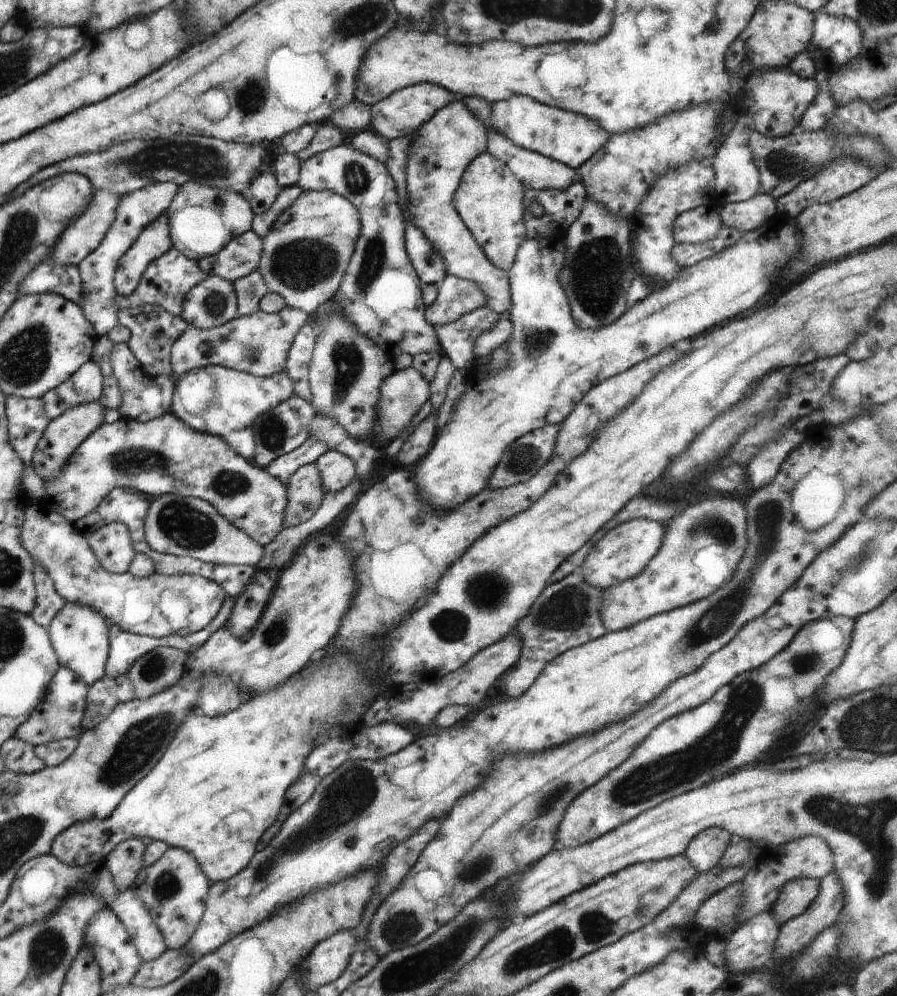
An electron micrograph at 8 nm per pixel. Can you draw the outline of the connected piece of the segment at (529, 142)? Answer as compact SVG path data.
M508 95L505 101L493 102L488 126L511 138L518 146L563 162L573 169L580 168L611 135L583 114L551 107L524 95Z

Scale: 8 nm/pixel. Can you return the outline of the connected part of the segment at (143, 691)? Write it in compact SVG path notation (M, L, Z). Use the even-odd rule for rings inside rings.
M156 647L140 657L126 672L135 684L137 698L150 698L176 684L184 674L187 657L174 647Z

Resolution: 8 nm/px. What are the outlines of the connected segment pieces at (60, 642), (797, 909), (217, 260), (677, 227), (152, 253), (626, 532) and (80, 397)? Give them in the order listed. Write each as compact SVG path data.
M66 602L58 616L47 626L51 642L58 654L60 665L70 667L87 686L106 676L106 661L109 655L109 622L102 613L91 606Z
M800 877L788 881L780 891L776 902L773 904L770 914L782 926L795 916L801 915L818 896L820 881L810 877Z
M252 230L233 238L218 254L198 259L200 268L208 275L218 275L234 282L258 270L263 240Z
M699 206L676 217L672 225L672 238L676 243L707 243L719 233L722 225L715 210Z
M166 212L154 219L148 230L143 231L144 238L138 238L136 246L132 245L132 250L127 250L128 258L124 258L120 274L115 274L115 289L120 290L123 297L130 296L136 290L148 265L173 247Z
M634 518L615 526L591 548L580 566L580 574L590 586L604 591L629 578L634 578L646 568L650 559L660 550L665 529L665 525L661 522L645 518Z
M90 360L78 372L71 374L62 385L41 398L46 416L51 421L78 405L96 402L101 397L102 389L101 368Z

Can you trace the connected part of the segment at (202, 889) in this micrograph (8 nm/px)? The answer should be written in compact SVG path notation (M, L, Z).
M169 846L154 864L143 867L132 889L152 915L167 948L181 949L198 928L210 885L197 859L187 850Z

